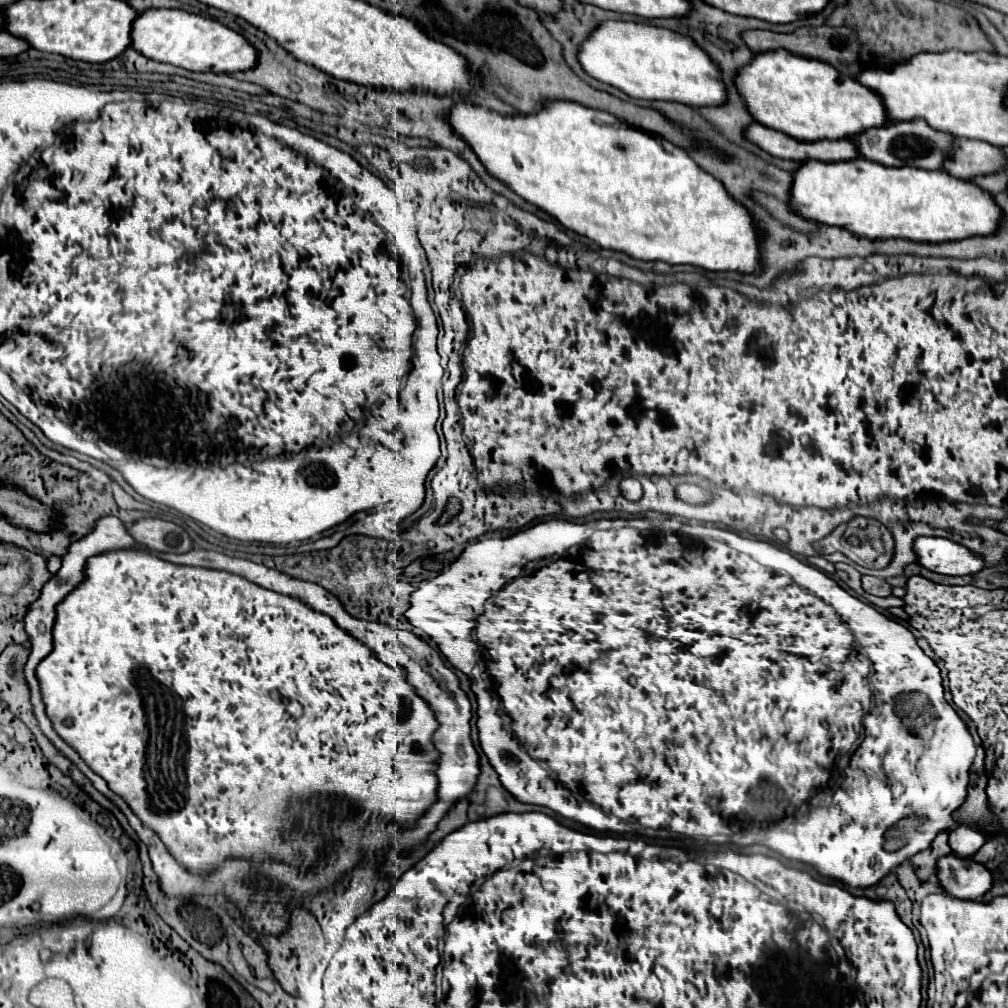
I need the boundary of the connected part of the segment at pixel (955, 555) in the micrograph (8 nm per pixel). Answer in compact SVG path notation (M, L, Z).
M921 537L915 541L919 563L935 573L973 575L985 567L979 555L971 555L967 547L945 537Z

